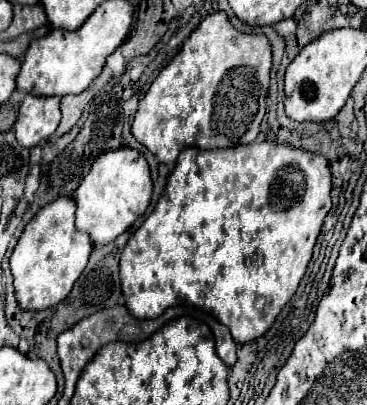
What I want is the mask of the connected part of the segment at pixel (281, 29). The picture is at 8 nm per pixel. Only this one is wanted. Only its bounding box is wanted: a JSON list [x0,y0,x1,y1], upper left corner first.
[273,19,297,37]

